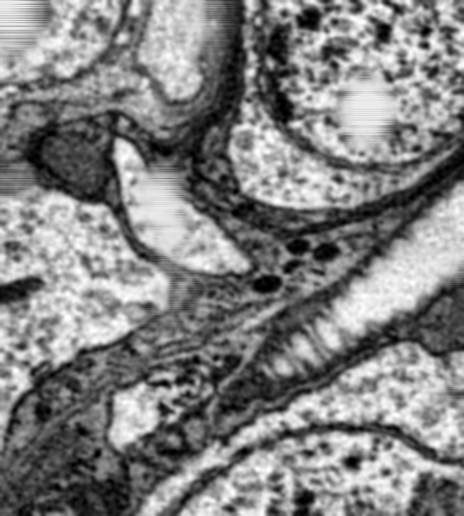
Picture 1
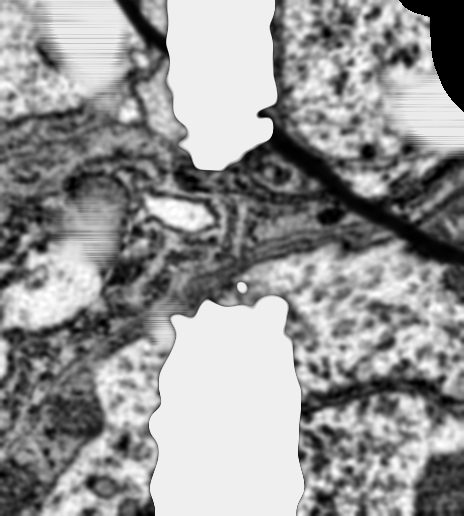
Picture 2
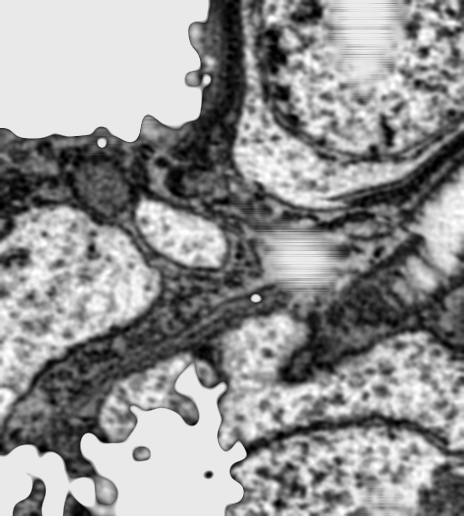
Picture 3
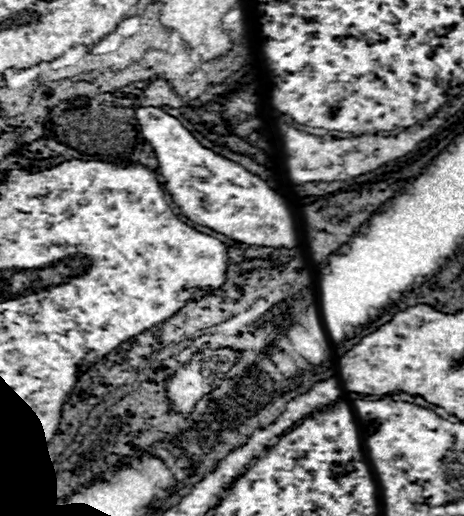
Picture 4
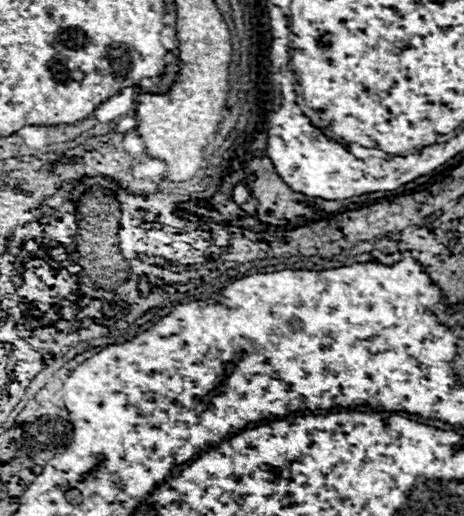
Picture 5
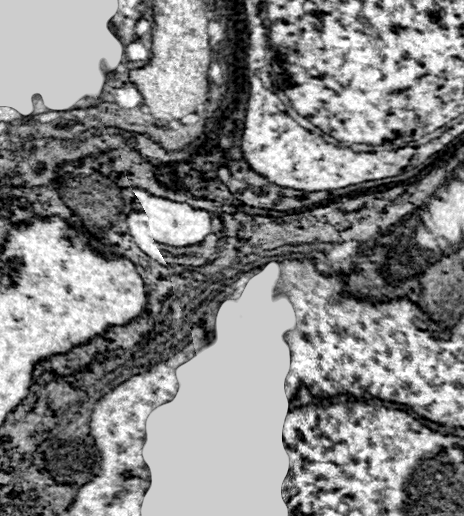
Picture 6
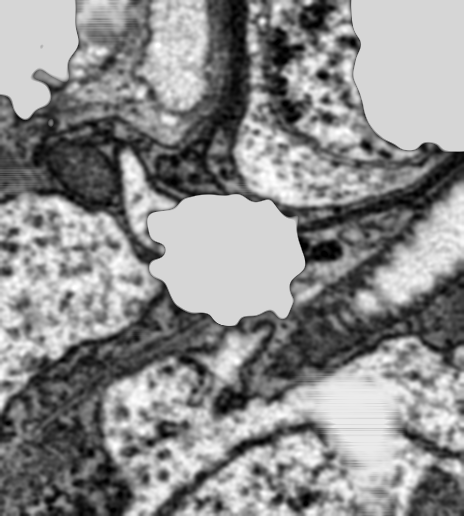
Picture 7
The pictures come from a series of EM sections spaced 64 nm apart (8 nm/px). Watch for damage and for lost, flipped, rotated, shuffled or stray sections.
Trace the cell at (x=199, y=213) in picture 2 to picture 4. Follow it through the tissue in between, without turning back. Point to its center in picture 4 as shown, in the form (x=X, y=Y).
(x=215, y=191)

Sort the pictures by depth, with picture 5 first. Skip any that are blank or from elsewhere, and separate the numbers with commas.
5, 2, 6, 3, 7, 1, 4

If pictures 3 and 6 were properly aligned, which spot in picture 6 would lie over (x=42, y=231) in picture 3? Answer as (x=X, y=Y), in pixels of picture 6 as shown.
(x=30, y=231)

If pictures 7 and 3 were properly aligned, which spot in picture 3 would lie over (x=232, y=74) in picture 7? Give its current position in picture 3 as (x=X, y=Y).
(x=222, y=70)

